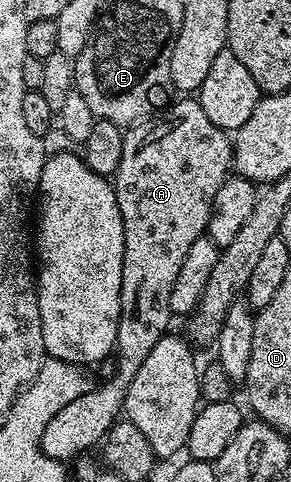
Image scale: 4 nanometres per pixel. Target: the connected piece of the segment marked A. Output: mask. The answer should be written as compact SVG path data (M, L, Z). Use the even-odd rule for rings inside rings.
M195 98L181 99L184 99L181 103L173 102L155 117L149 117L124 131L122 161L118 161L118 169L114 176L116 200L124 226L122 305L114 352L116 372L101 387L93 386L85 395L74 397L70 405L65 405L63 409L58 409L58 413L54 413L50 425L46 425L46 433L42 433L40 442L46 457L51 459L75 460L91 452L88 450L96 442L97 446L107 436L108 430L121 418L130 381L134 381L134 373L142 369L142 361L150 357L150 349L158 345L162 336L169 334L168 322L173 322L174 319L170 309L170 289L174 289L178 269L182 269L182 261L186 261L186 252L190 245L194 245L194 241L198 241L198 237L207 232L214 197L225 179L229 178L230 168L233 166L234 146L229 132L218 129L218 125L214 125L214 121L210 121L210 117L202 113L202 105Z

